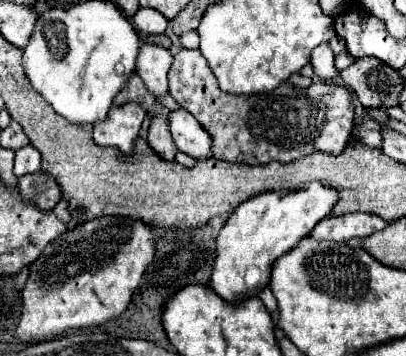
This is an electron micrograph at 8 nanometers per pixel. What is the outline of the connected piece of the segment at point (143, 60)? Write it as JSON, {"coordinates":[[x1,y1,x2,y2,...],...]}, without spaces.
{"coordinates":[[141,43,137,55,137,73,143,79,145,87,155,97,169,95,167,73,171,63,173,63,173,55,165,47,153,43]]}

